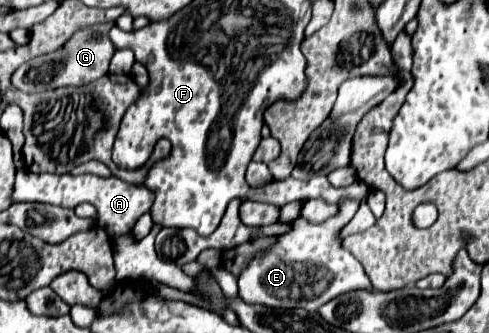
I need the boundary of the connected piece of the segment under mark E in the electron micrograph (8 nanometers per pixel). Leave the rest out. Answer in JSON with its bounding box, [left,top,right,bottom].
[237,200,373,312]

